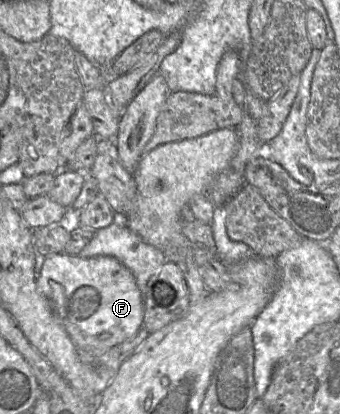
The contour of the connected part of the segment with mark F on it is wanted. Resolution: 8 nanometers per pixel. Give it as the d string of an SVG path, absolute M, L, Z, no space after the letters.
M68 253L46 255L37 286L63 323L77 349L103 354L143 327L142 292L133 273L111 256L83 258Z

